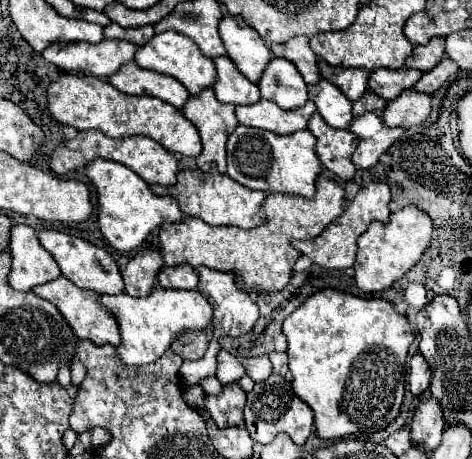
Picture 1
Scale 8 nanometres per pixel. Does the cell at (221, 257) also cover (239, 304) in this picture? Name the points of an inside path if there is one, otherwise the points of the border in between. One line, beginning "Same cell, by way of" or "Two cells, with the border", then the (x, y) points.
Two cells, with the border (197, 271), (201, 266), (206, 266), (213, 270), (232, 272), (232, 275), (235, 275), (236, 287), (239, 290), (243, 290), (243, 292), (249, 293)

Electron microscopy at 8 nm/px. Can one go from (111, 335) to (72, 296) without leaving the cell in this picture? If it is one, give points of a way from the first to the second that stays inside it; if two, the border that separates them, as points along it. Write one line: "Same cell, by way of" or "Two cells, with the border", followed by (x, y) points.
Same cell, by way of (97, 311)

